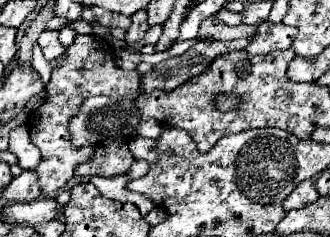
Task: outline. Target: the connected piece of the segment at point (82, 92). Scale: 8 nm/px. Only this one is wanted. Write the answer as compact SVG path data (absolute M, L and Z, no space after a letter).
M76 35L74 43L68 47L68 61L52 71L50 83L46 85L46 101L28 119L30 139L42 151L38 173L38 185L42 193L56 193L74 177L74 171L84 161L92 159L94 145L84 145L76 149L68 137L68 121L76 117L80 105L94 95L106 97L132 97L140 89L140 77L134 71L124 71L116 67L110 45L94 39L92 35Z

